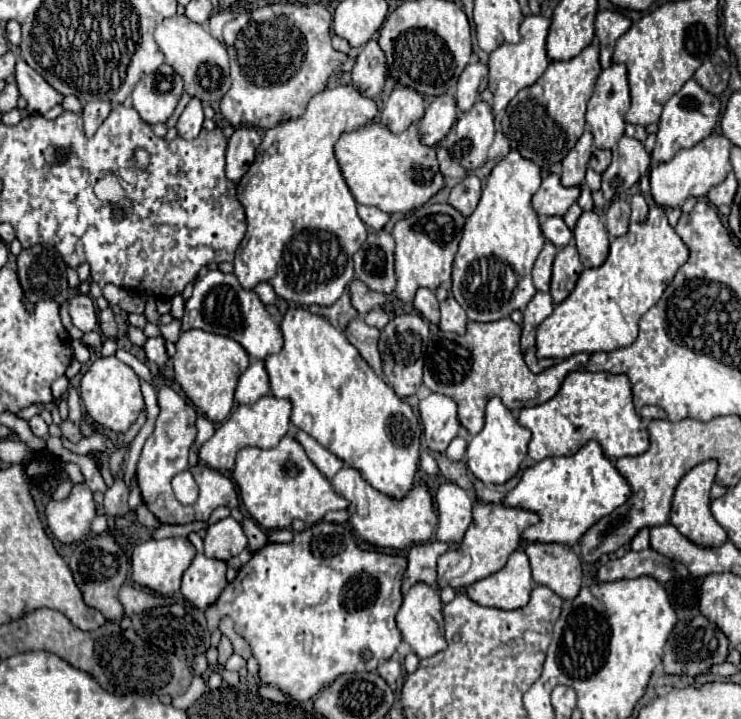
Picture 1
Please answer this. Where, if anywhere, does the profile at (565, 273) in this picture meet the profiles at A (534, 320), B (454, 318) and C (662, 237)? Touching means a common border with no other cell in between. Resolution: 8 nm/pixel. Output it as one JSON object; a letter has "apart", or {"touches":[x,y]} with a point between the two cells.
{"A":{"touches":[551,298]},"B":"apart","C":{"touches":[572,290]}}

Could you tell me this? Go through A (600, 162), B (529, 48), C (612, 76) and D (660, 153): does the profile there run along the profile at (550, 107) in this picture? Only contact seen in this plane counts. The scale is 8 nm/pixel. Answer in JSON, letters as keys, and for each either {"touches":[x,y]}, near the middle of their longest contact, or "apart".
{"A":"apart","B":{"touches":[525,87]},"C":{"touches":[590,97]},"D":"apart"}

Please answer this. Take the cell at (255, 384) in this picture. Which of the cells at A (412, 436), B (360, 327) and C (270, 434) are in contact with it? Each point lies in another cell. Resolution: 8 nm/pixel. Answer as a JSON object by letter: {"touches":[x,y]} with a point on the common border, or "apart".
{"A":{"touches":[268,377]},"B":"apart","C":{"touches":[253,401]}}

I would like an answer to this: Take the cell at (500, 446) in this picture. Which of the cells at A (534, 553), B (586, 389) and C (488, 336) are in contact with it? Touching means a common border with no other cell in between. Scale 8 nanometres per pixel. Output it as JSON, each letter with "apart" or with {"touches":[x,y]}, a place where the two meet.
{"A":"apart","B":{"touches":[530,433]},"C":{"touches":[485,409]}}

